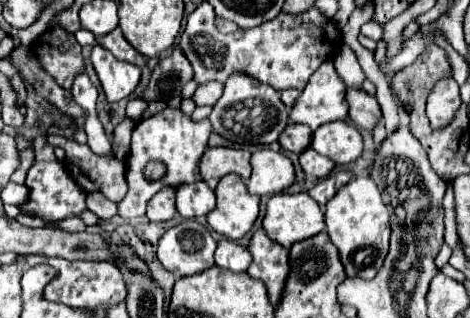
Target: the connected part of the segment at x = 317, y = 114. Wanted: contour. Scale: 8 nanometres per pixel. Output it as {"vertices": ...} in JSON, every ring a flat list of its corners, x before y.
{"vertices":[[327,59,309,79,307,87,295,101,289,119,293,123,305,123,313,131,331,121,345,121,349,105,345,105,345,81]]}

